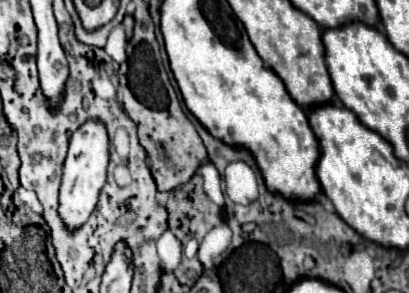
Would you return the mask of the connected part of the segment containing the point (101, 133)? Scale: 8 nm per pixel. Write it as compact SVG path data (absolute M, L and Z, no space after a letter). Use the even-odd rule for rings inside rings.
M89 120L85 122L73 136L69 144L69 154L63 166L63 180L59 188L59 216L67 230L79 230L97 208L101 188L107 180L107 164L109 164L109 138L105 126L101 122Z

